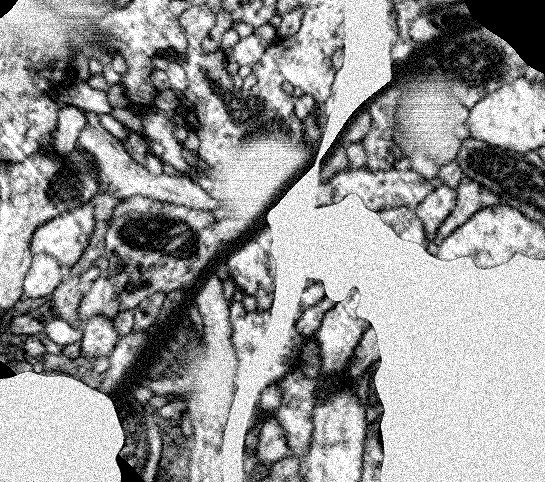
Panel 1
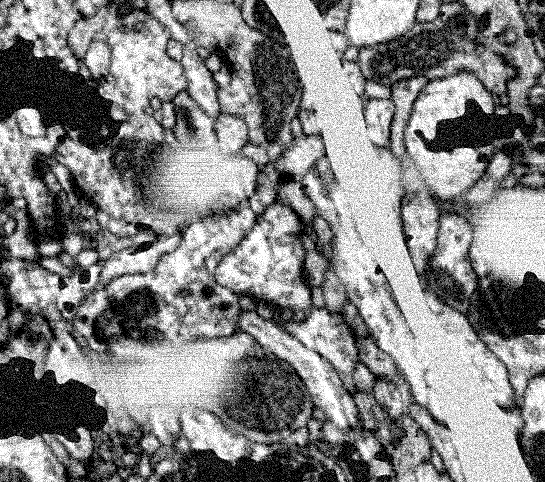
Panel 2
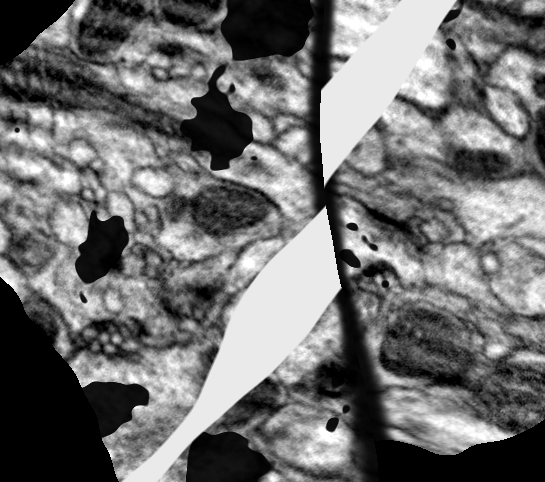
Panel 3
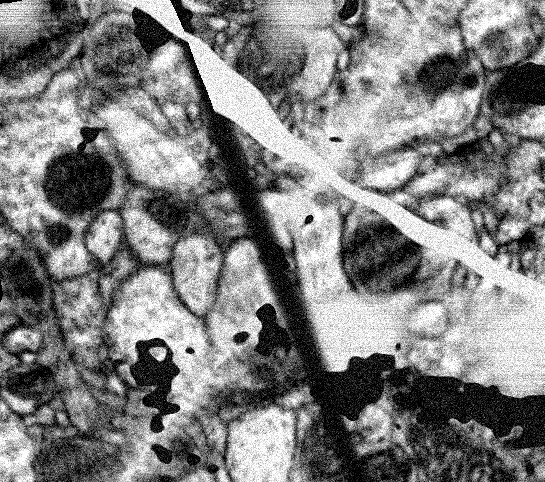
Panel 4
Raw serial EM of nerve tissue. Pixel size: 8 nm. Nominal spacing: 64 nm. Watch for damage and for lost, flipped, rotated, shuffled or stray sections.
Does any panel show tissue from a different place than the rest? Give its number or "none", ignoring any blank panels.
none

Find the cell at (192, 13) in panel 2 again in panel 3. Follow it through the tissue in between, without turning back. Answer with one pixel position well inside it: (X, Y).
(244, 73)

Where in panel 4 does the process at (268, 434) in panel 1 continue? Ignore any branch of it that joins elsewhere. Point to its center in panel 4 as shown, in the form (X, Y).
(176, 113)

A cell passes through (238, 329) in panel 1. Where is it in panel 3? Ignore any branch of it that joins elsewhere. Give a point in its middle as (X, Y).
(453, 267)

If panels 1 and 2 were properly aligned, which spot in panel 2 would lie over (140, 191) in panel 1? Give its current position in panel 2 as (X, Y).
(85, 294)

